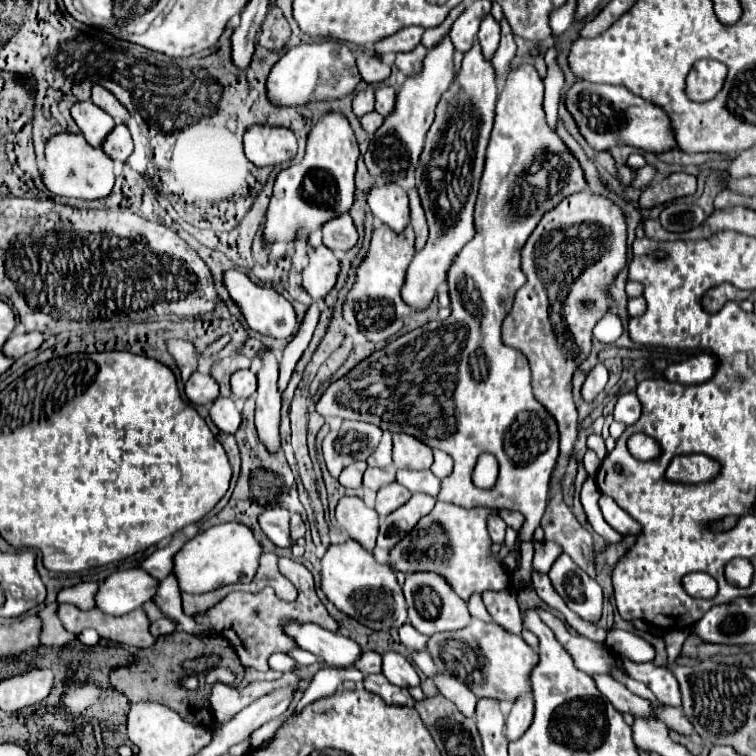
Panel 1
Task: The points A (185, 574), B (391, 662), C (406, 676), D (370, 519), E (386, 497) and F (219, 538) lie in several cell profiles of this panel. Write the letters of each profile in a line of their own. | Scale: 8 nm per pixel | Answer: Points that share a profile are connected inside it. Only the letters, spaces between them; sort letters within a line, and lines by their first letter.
A F
B C
D
E

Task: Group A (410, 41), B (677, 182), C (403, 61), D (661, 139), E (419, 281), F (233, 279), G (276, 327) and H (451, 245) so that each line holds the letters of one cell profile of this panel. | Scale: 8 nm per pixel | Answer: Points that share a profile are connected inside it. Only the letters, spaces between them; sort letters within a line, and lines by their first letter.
A
B
C
D
E H
F G

